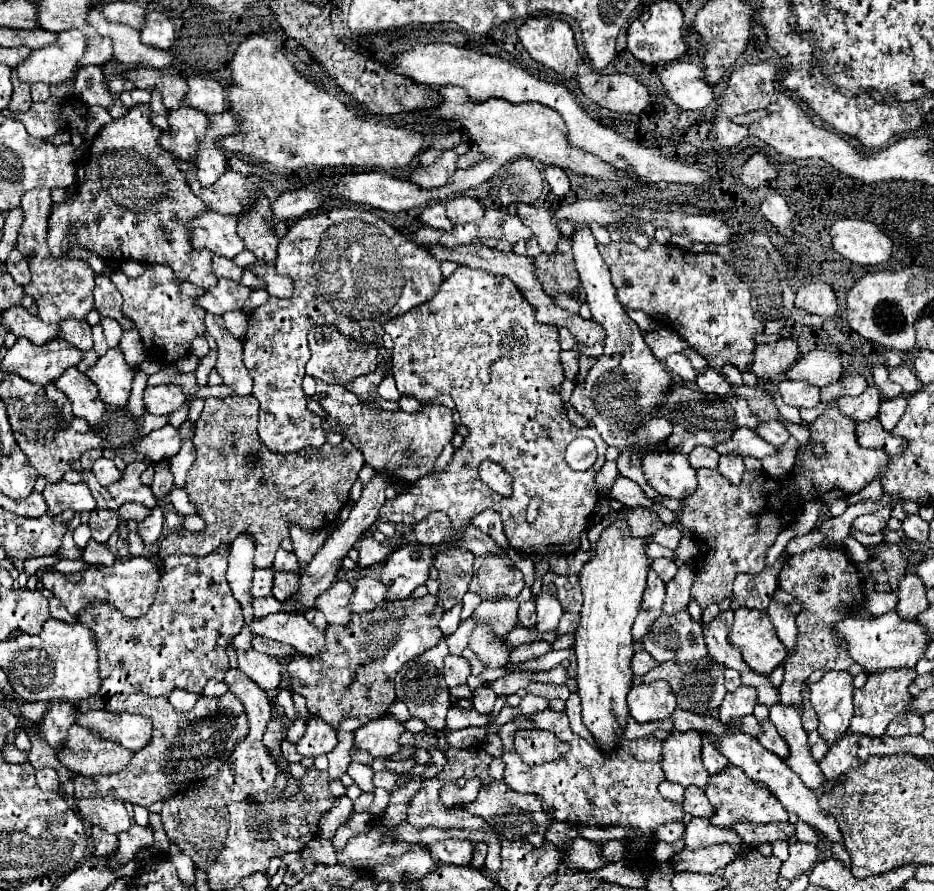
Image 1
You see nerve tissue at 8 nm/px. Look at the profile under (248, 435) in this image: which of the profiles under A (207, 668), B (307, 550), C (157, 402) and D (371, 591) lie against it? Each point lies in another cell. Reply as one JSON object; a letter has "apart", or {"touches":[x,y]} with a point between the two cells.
{"A":{"touches":[196,555]},"B":{"touches":[303,529]},"C":"apart","D":"apart"}

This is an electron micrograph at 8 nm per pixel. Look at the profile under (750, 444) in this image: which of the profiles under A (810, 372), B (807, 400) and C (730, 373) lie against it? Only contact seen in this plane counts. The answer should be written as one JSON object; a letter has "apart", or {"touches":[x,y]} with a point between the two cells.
{"A":"apart","B":"apart","C":"apart"}

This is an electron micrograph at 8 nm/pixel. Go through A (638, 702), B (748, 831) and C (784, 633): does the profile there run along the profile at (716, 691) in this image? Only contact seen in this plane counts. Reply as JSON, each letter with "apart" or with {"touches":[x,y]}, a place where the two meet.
{"A":{"touches":[670,688]},"B":"apart","C":"apart"}

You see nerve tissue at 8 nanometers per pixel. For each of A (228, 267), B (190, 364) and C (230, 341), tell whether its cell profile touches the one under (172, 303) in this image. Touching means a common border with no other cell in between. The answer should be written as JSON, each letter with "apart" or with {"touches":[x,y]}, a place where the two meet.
{"A":"apart","B":{"touches":[181,357]},"C":{"touches":[204,322]}}

